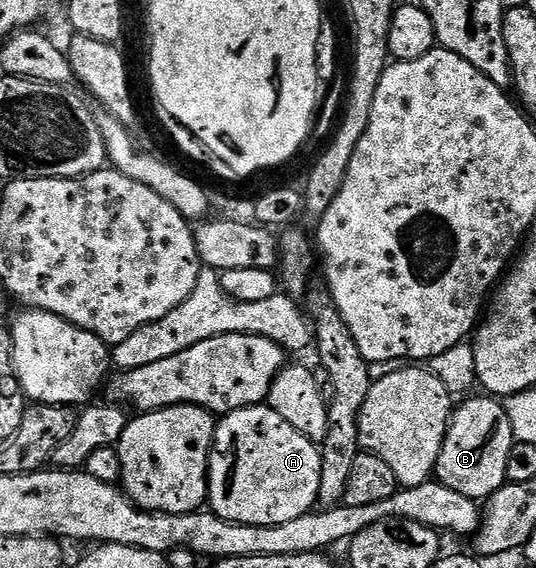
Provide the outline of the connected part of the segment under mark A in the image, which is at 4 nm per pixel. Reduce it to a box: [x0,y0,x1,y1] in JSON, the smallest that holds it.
[207,406,322,526]

